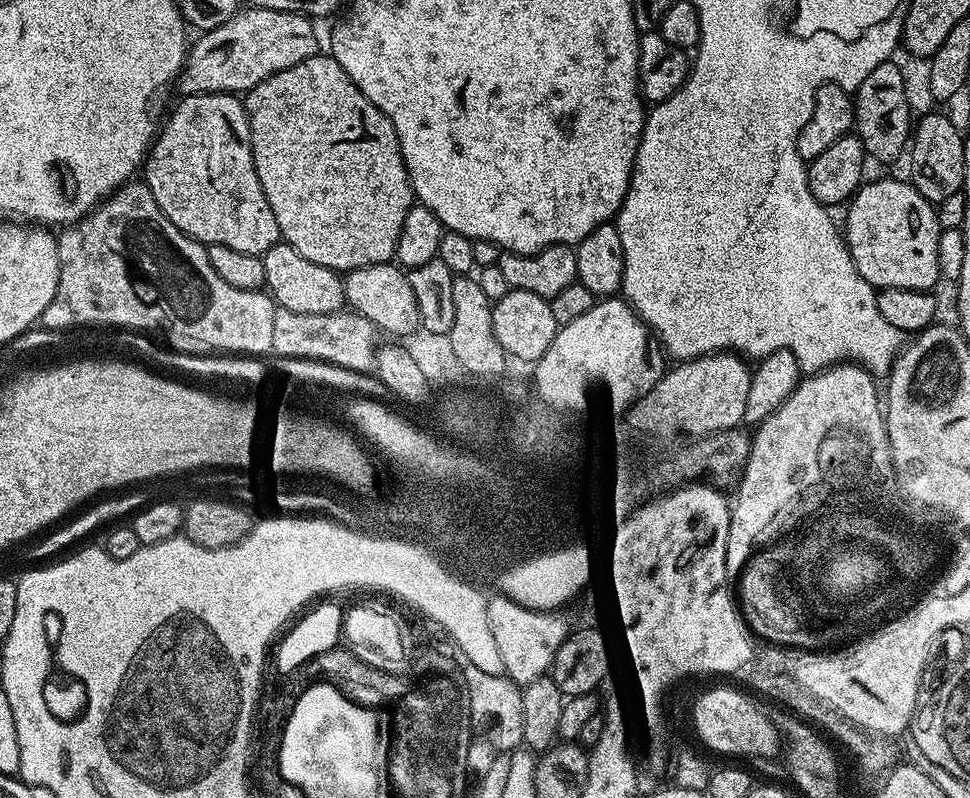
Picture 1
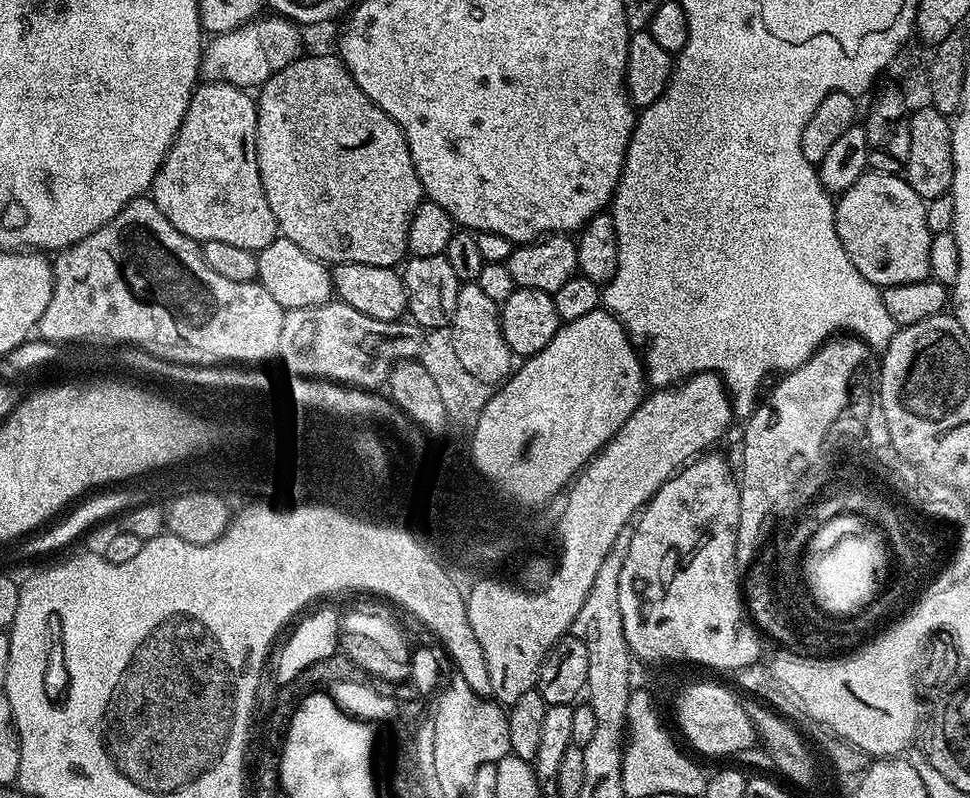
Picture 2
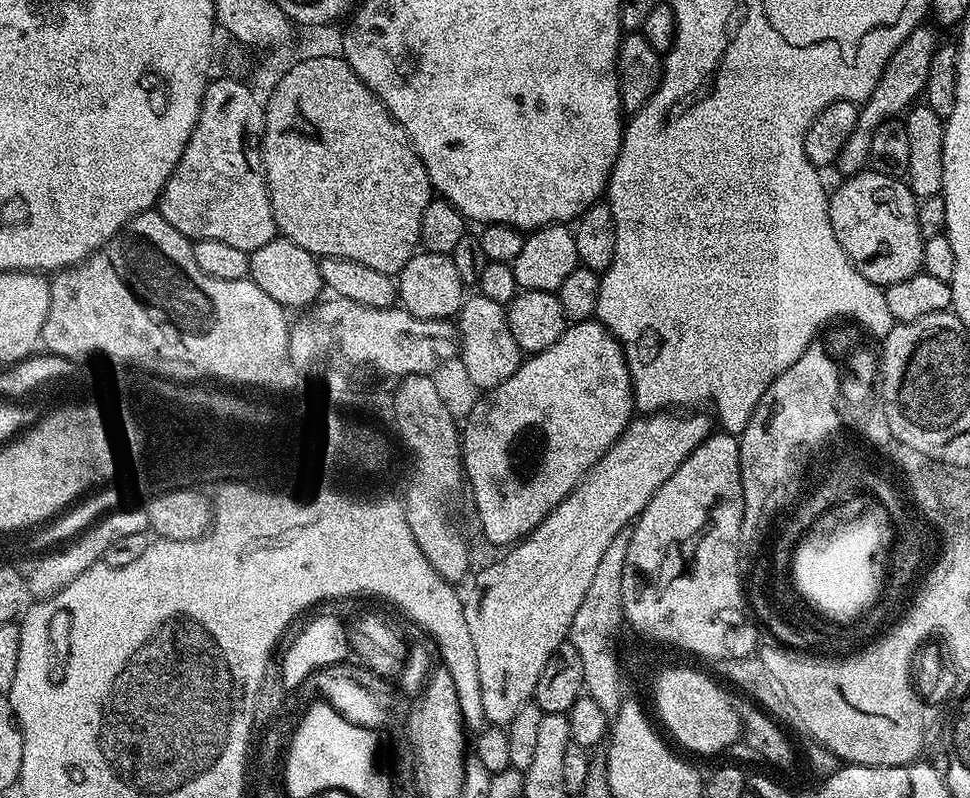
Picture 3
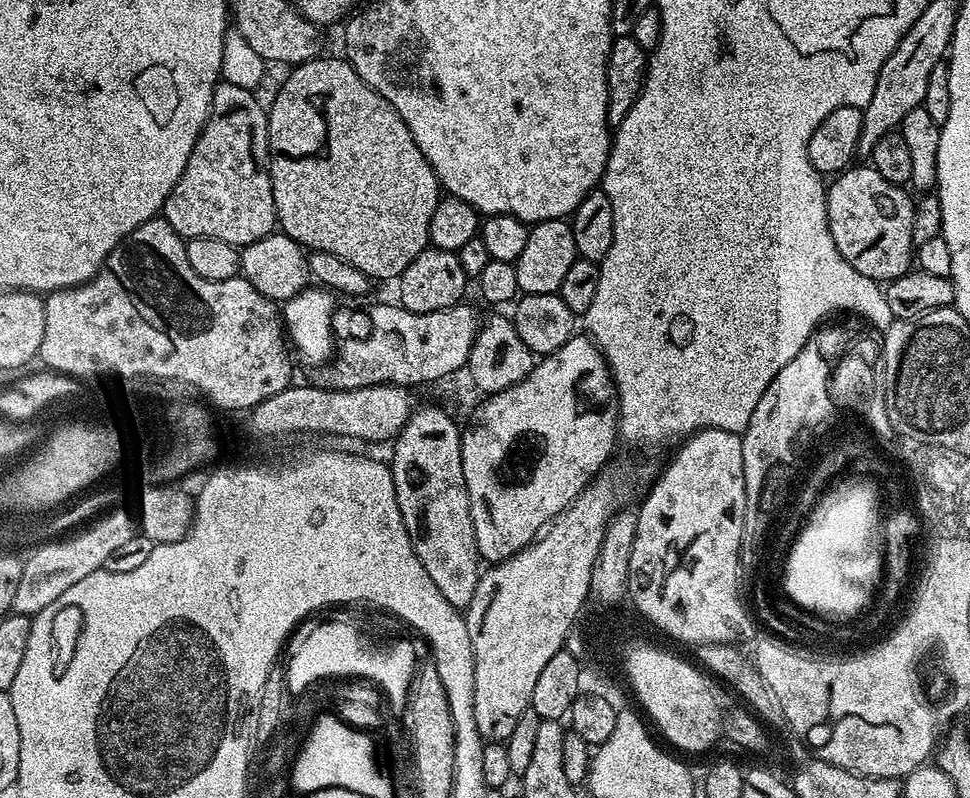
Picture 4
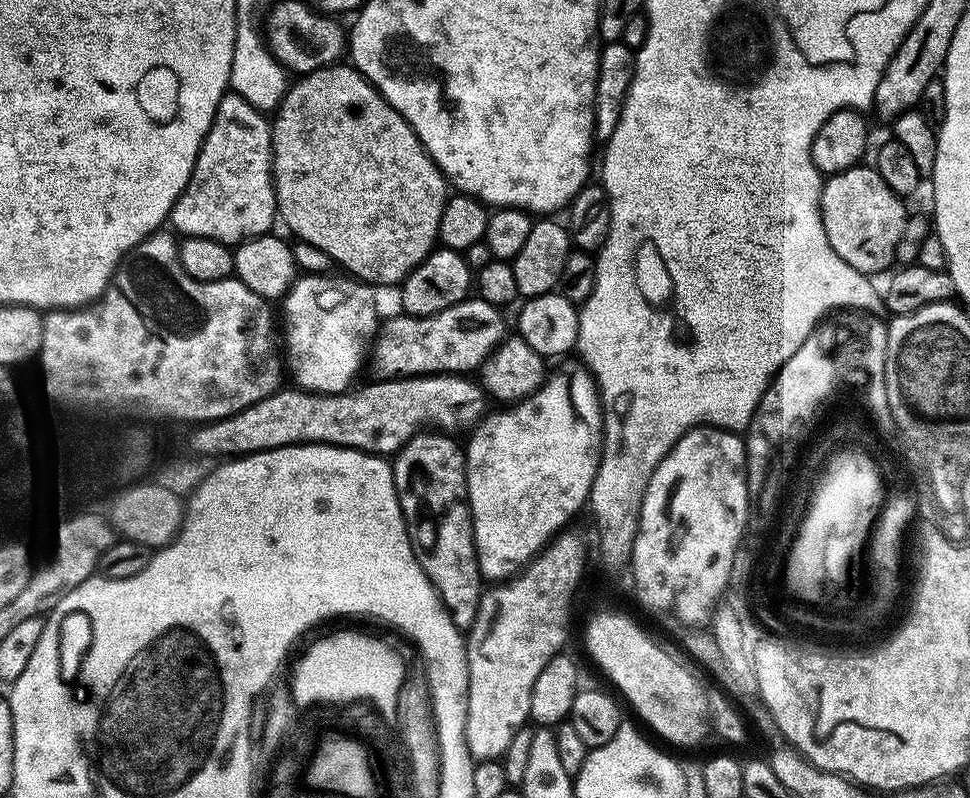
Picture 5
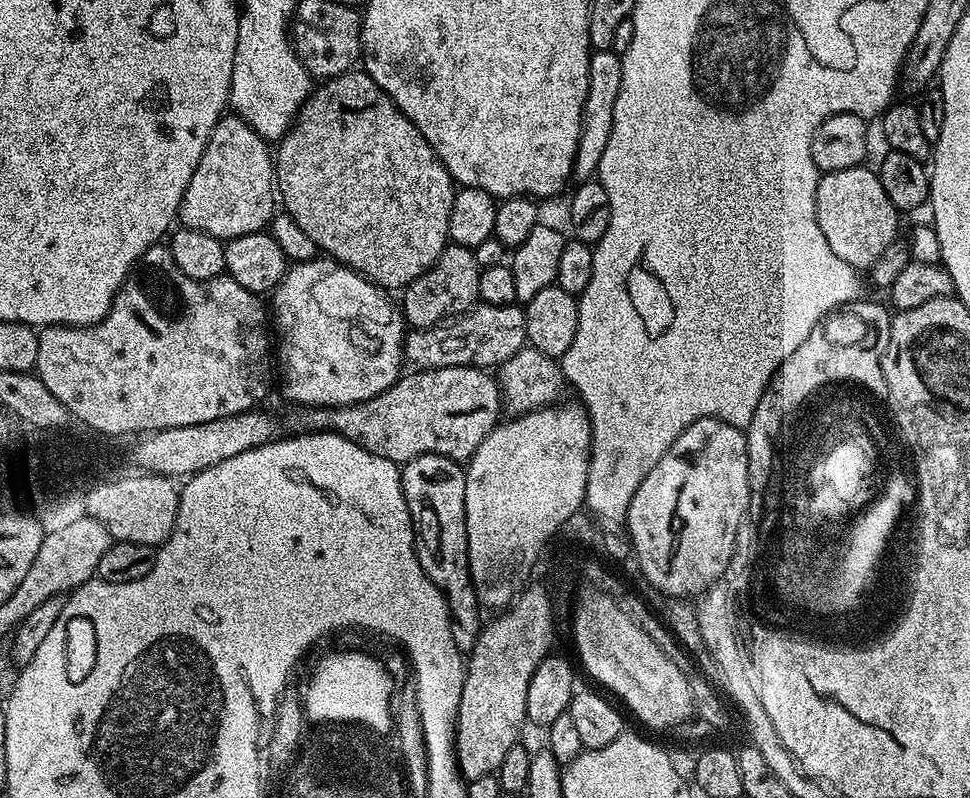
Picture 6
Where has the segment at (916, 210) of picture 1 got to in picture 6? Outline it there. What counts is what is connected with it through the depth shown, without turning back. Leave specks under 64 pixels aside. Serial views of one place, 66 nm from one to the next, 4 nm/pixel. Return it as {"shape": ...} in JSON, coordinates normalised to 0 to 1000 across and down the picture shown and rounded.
{"shape":[[[895,208],[848,217],[841,234],[841,272],[847,294],[856,303],[856,313],[884,338],[898,337],[910,315],[926,299],[924,284],[929,274],[918,248],[913,248],[906,219]]]}

